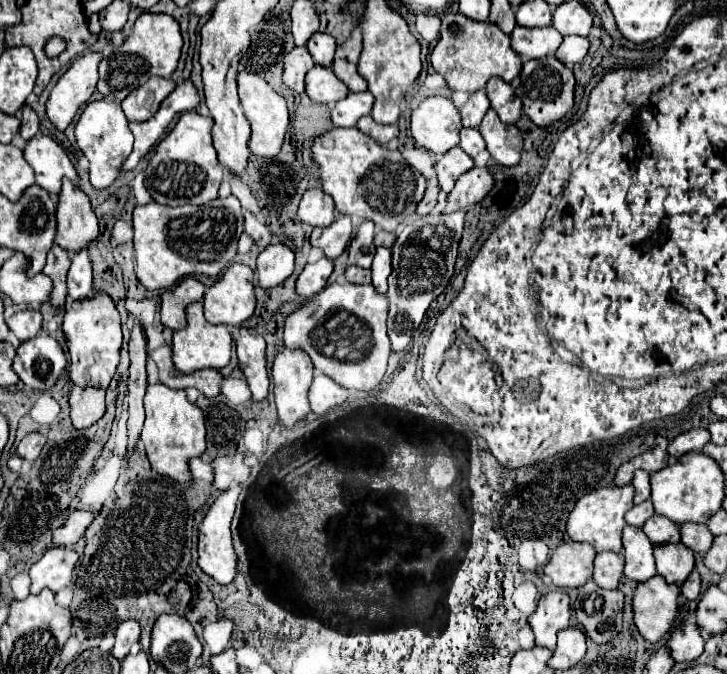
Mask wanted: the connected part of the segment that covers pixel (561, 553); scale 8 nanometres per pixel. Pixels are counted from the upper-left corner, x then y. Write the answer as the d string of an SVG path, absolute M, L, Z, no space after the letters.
M567 541L555 549L549 563L545 565L545 575L551 577L551 581L561 587L581 587L593 573L593 559L595 549L587 543Z

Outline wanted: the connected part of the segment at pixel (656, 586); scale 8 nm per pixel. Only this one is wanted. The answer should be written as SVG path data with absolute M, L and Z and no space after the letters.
M659 575L635 589L635 625L649 643L659 643L669 633L675 617L679 615L679 595L679 585L669 585Z

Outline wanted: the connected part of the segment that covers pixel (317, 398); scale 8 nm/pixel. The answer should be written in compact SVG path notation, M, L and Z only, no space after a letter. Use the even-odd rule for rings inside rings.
M317 375L309 389L309 403L313 413L325 415L329 409L343 405L349 399L349 391L341 385L337 385L327 375Z

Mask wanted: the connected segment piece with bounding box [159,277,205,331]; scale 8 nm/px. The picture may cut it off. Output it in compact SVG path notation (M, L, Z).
M185 277L173 289L161 295L161 323L173 331L183 329L187 325L187 305L201 301L205 293L205 285L195 277Z

